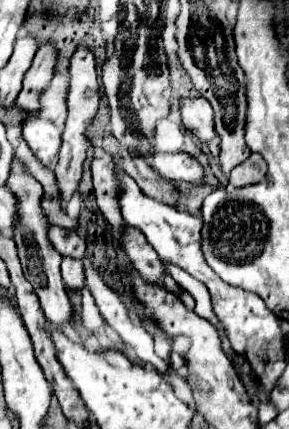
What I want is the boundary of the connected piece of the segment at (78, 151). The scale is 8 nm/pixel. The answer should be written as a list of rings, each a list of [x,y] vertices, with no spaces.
[[[77,47],[77,51],[71,57],[71,87],[69,87],[69,97],[67,97],[67,105],[69,105],[69,117],[67,117],[67,125],[65,125],[65,133],[63,133],[63,145],[59,151],[59,165],[55,169],[55,177],[57,183],[63,191],[63,199],[61,205],[65,207],[71,193],[77,189],[81,175],[83,175],[83,161],[87,157],[87,137],[85,131],[87,127],[93,125],[95,115],[99,111],[99,83],[97,83],[97,71],[95,71],[95,55],[91,49],[87,47]]]

